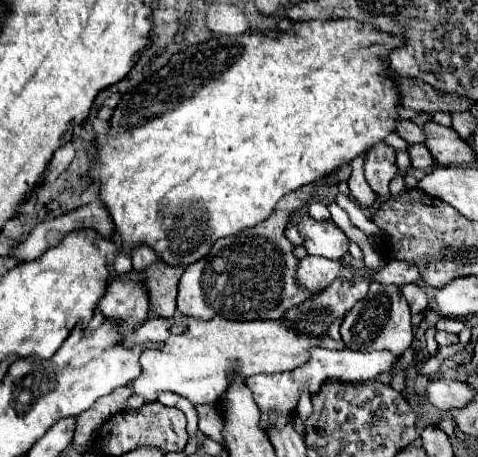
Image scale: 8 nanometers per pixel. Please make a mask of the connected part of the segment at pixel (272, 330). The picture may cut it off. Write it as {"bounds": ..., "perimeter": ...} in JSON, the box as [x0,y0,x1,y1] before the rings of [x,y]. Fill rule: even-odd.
{"bounds":[120,315,345,405],"perimeter":[[[180,315],[170,319],[150,317],[138,329],[124,335],[120,345],[146,345],[140,355],[142,373],[128,383],[136,395],[144,397],[146,403],[152,403],[160,393],[172,391],[186,397],[192,405],[216,403],[220,395],[224,395],[226,385],[232,383],[234,373],[246,379],[256,373],[290,371],[306,363],[308,349],[314,345],[334,350],[345,348],[342,341],[334,341],[328,335],[324,339],[306,339],[304,335],[294,335],[284,327],[282,321],[228,321],[222,317],[202,321]],[[174,325],[184,325],[186,331],[172,333]]]}

